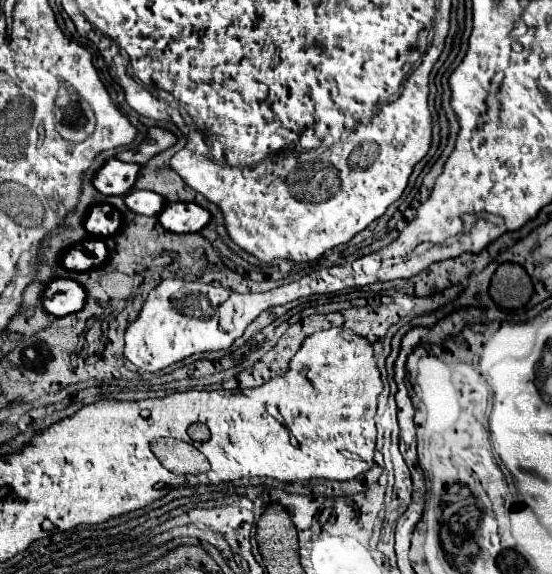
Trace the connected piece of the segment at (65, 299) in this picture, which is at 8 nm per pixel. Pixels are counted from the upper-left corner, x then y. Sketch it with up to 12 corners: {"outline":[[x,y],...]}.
{"outline":[[52,278],[40,294],[46,314],[64,316],[84,306],[84,288]]}

